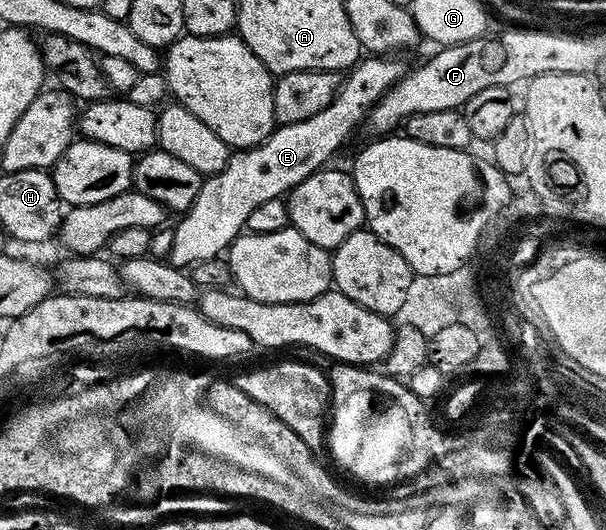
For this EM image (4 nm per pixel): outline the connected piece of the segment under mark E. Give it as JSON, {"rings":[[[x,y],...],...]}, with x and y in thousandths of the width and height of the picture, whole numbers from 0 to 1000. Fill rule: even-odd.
{"rings":[[[601,108],[573,136],[558,175],[531,213],[505,221],[485,236],[462,236],[424,277],[389,281],[360,326],[342,332],[330,347],[320,387],[295,408],[297,423],[285,434],[285,462],[274,494],[299,508],[315,506],[342,489],[361,489],[408,430],[413,402],[437,379],[474,370],[505,334],[530,321],[535,308],[599,234],[607,209],[639,170],[670,140],[660,108]]]}

